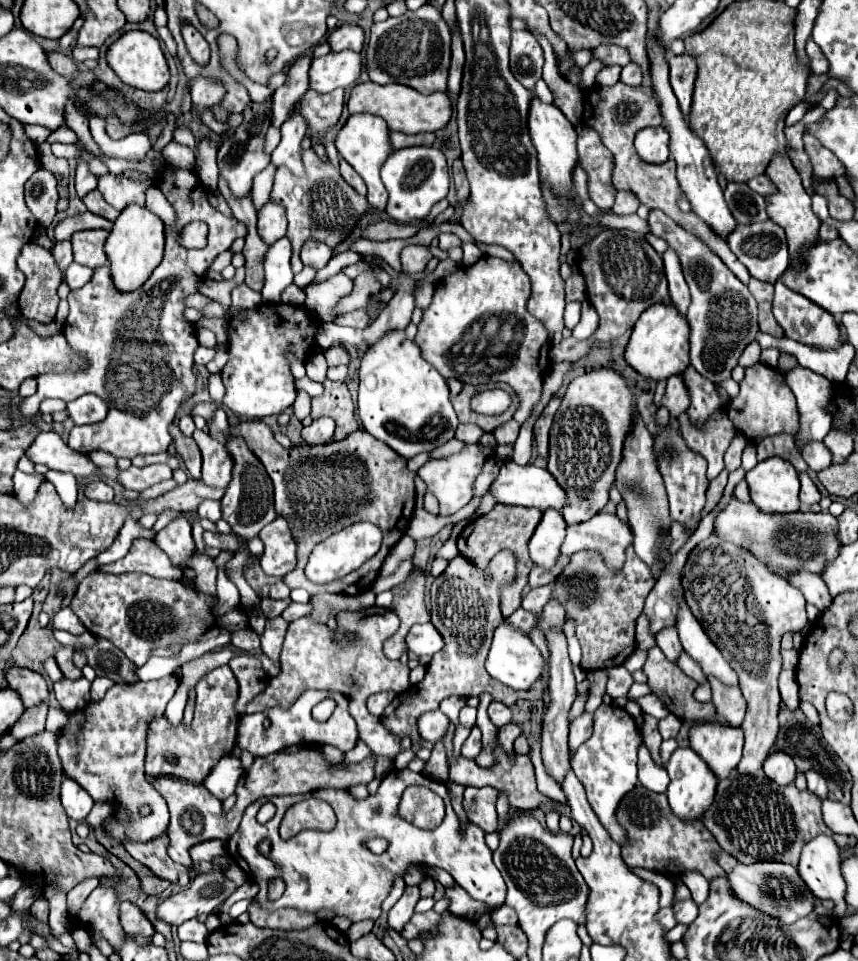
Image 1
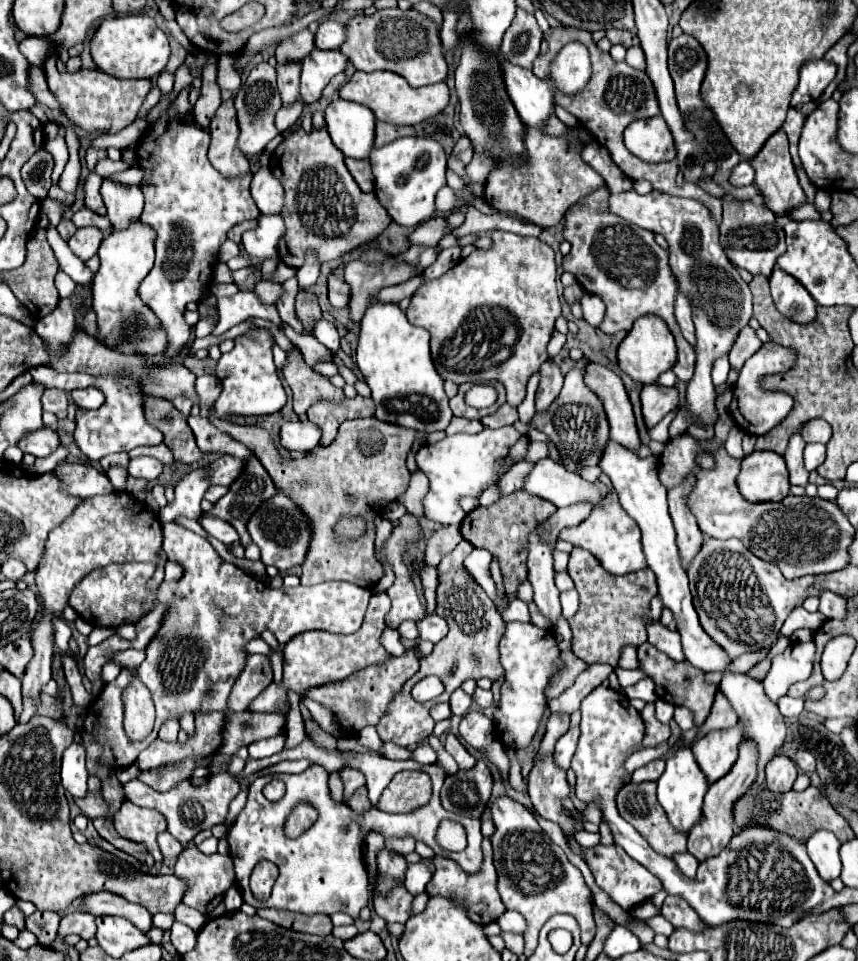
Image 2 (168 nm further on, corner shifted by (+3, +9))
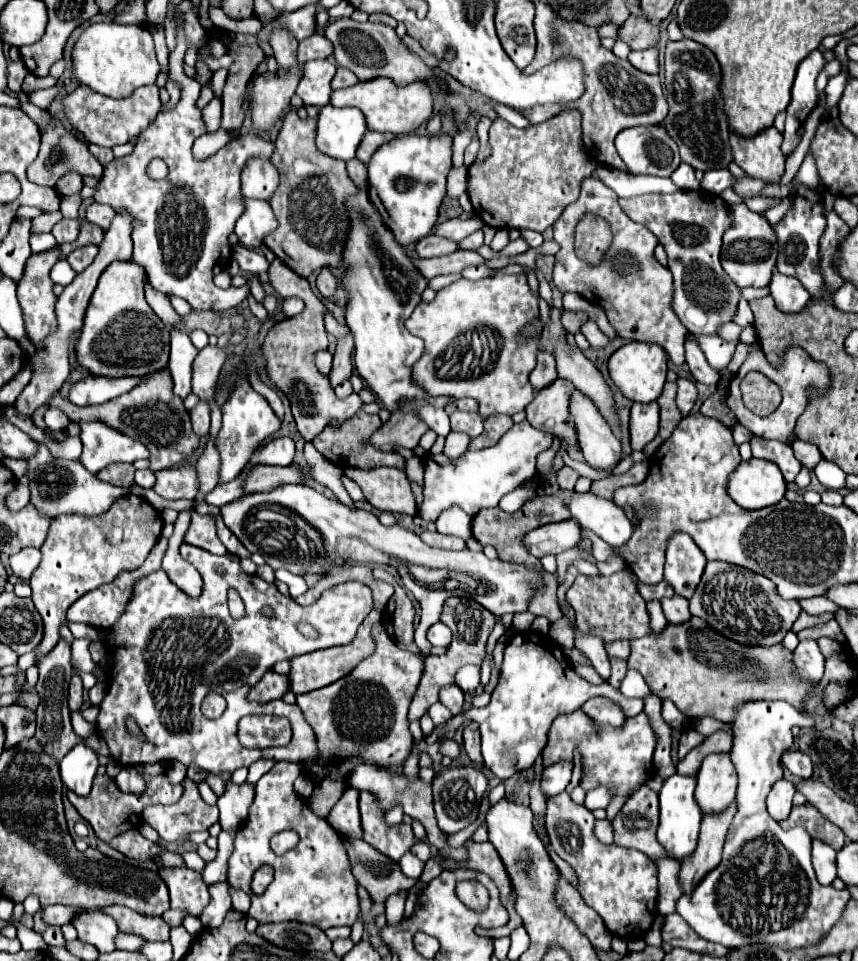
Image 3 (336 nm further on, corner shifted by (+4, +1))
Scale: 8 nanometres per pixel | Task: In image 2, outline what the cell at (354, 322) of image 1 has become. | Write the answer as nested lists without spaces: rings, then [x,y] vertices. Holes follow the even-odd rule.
[[[335,274],[329,276],[329,302],[335,308],[347,308],[349,304],[349,284],[345,284],[345,280],[335,278]]]

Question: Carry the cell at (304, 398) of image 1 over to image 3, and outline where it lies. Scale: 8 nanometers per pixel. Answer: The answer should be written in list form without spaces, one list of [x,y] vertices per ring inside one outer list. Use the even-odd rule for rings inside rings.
[[[278,258],[270,264],[268,276],[272,280],[274,290],[280,292],[280,296],[300,296],[306,302],[306,310],[302,314],[292,316],[284,322],[278,322],[270,328],[270,332],[266,334],[262,352],[266,356],[266,370],[272,378],[272,382],[290,398],[290,406],[292,406],[294,420],[298,424],[298,432],[302,434],[304,440],[314,440],[328,422],[332,422],[332,420],[344,422],[344,420],[352,418],[360,410],[362,400],[358,398],[358,394],[350,394],[348,398],[340,400],[334,394],[330,380],[324,378],[314,366],[314,352],[328,348],[328,338],[326,338],[324,320],[322,320],[326,306],[314,296],[308,280],[294,274]]]

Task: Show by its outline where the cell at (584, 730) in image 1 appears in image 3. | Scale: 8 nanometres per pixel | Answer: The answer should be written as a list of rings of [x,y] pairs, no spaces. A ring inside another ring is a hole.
[[[562,760],[556,762],[548,768],[544,768],[544,776],[542,776],[542,792],[546,796],[554,796],[566,790],[566,786],[570,784],[572,778],[572,768],[574,764],[570,760]]]

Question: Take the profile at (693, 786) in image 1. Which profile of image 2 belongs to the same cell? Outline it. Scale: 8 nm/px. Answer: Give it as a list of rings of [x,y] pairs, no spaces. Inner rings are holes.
[[[689,748],[677,750],[677,754],[667,760],[667,768],[661,774],[661,778],[657,780],[657,798],[659,798],[659,804],[663,806],[669,822],[675,830],[689,832],[699,822],[703,796],[705,796],[707,788],[709,788],[709,784],[705,780],[705,774],[697,766]]]

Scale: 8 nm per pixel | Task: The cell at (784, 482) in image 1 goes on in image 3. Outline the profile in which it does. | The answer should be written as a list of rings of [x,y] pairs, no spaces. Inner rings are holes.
[[[750,458],[730,476],[728,494],[744,510],[758,510],[778,504],[786,494],[786,482],[776,464]]]

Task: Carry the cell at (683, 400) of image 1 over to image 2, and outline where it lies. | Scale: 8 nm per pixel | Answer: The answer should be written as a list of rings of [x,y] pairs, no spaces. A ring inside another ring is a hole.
[[[659,384],[643,386],[641,410],[647,428],[653,428],[657,422],[663,420],[663,416],[677,410],[677,406],[679,406],[679,394],[675,388],[665,388]]]

